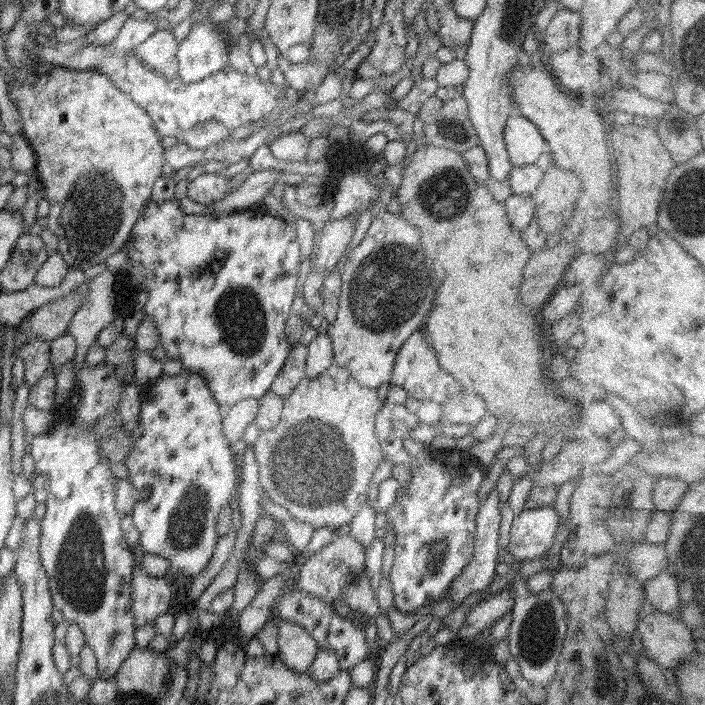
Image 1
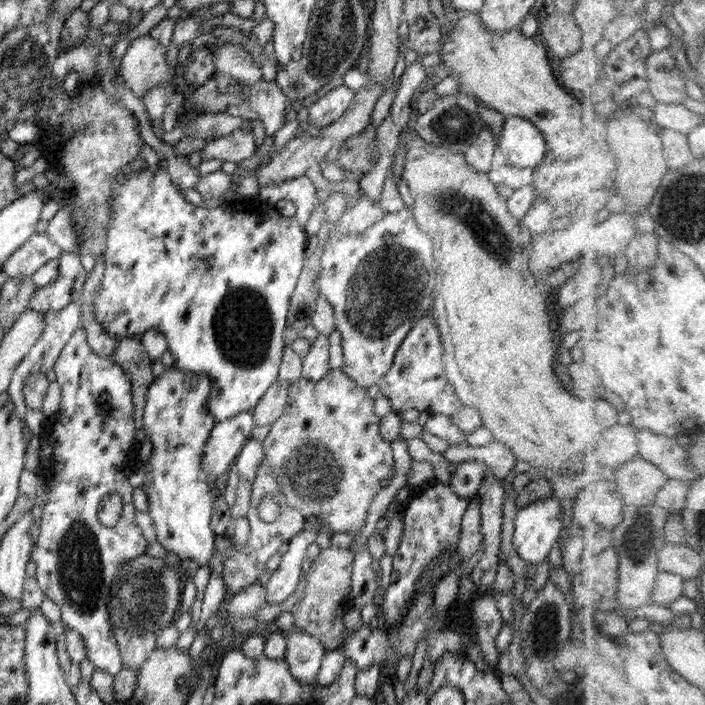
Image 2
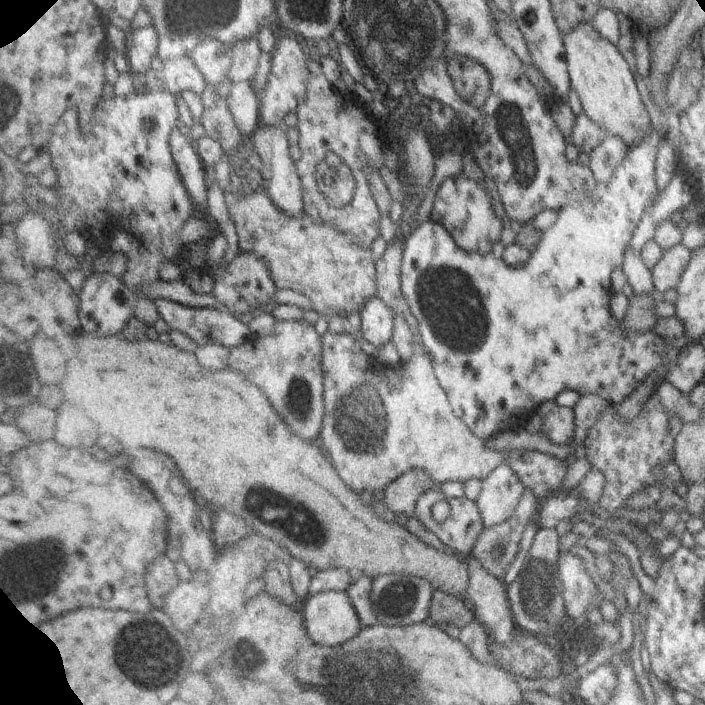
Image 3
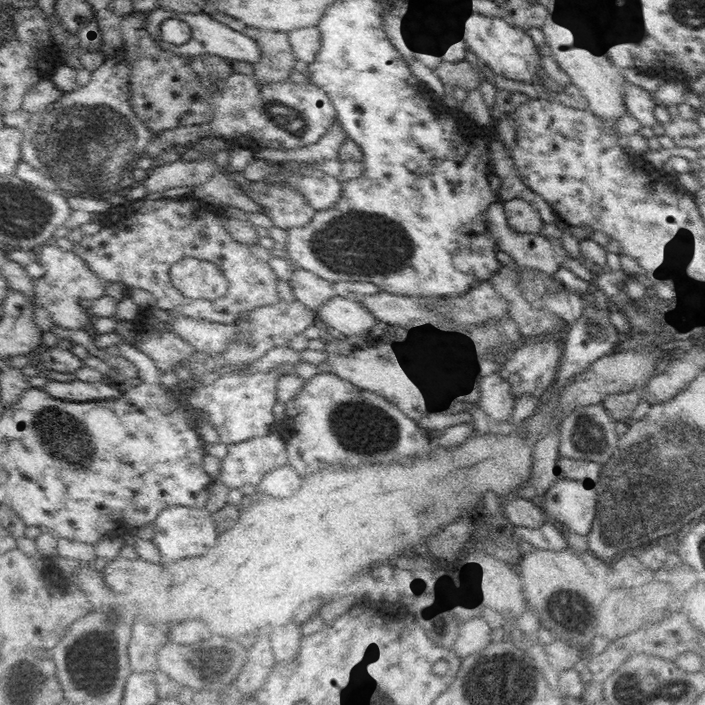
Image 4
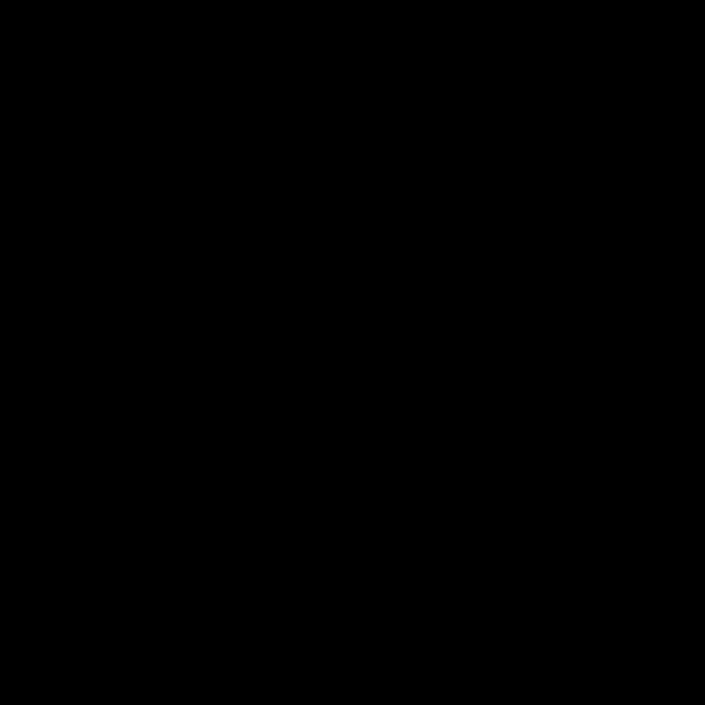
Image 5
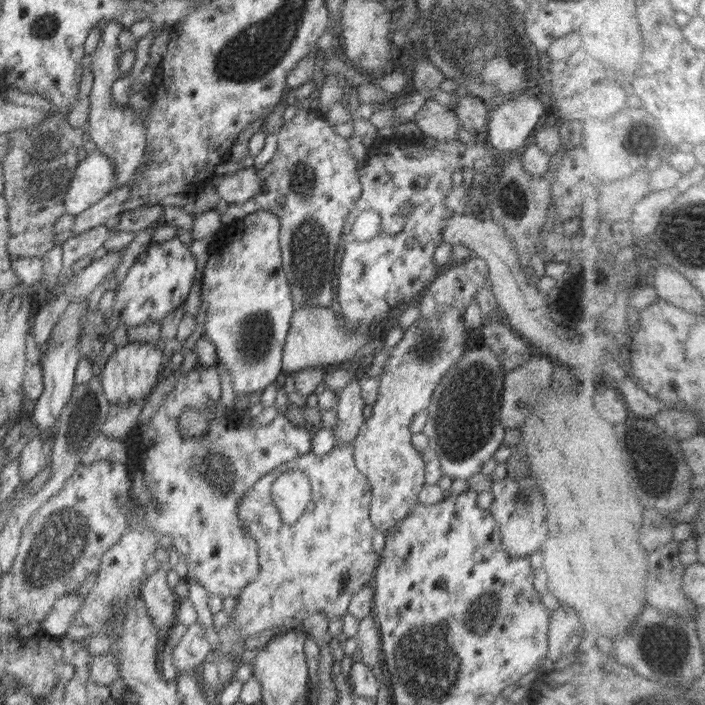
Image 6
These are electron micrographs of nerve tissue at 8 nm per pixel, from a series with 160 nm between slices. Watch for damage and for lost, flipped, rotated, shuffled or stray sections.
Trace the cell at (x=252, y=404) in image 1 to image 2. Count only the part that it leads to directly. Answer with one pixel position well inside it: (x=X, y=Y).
(x=228, y=438)

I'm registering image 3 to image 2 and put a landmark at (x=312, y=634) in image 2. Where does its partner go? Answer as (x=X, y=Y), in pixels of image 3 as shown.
(x=231, y=95)

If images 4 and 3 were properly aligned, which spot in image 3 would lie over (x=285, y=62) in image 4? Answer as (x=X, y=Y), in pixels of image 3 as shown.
(x=567, y=145)

